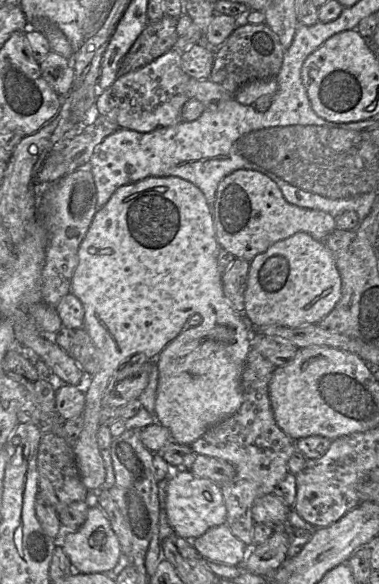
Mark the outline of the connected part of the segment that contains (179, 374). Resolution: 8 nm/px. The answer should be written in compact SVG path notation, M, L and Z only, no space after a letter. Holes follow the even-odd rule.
M149 177L135 183L119 187L109 201L98 208L89 229L78 250L78 265L71 281L70 293L82 303L85 315L84 326L95 346L101 353L101 368L93 376L87 377L84 383L85 409L83 411L84 425L79 439L73 444L76 464L84 486L90 492L98 492L103 488L106 471L104 460L97 442L97 431L100 427L99 418L102 399L105 390L114 375L124 367L131 357L145 357L147 360L156 360L158 370L158 384L155 399L155 421L168 428L172 441L191 445L200 438L210 427L235 414L243 402L242 373L249 350L251 349L251 332L243 313L236 312L223 292L222 275L218 268L218 252L214 227L214 209L207 204L202 191L191 182L179 177ZM194 314L202 316L201 324L189 328L190 318Z

